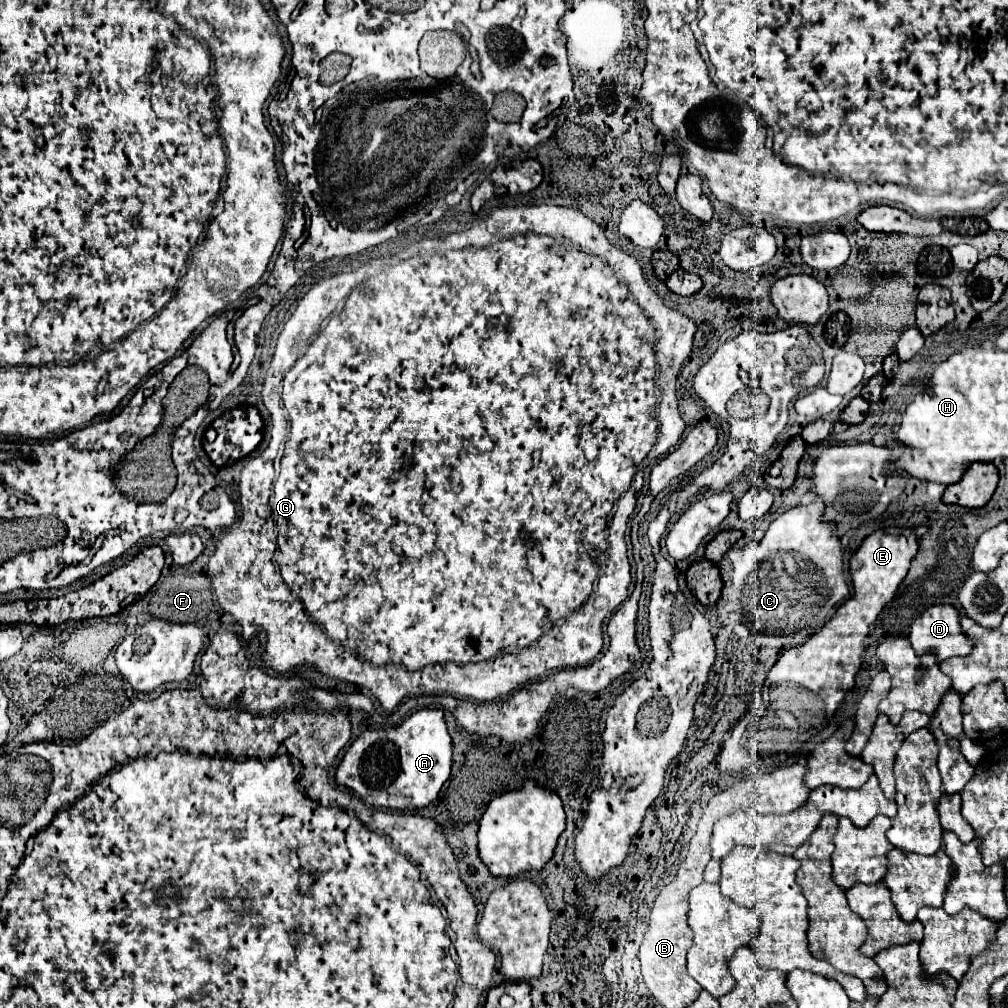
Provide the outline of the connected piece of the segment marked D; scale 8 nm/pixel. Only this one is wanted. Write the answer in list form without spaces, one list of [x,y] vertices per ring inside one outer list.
[[[934,604],[912,622],[908,634],[916,654],[934,652],[938,662],[950,656],[966,656],[970,642],[960,628],[960,614],[950,604]]]

